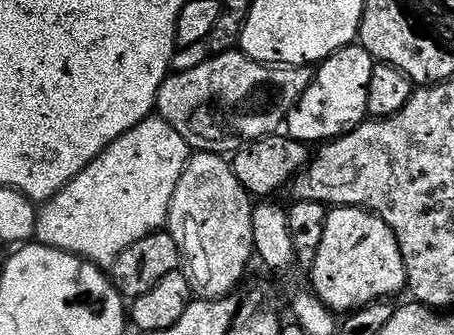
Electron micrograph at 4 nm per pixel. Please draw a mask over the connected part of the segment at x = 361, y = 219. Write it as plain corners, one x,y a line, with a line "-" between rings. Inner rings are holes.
360,206
327,209
324,233
316,260
308,268
309,289
328,309
335,312
359,310
375,300
386,300
406,286
406,269
396,236
380,216

